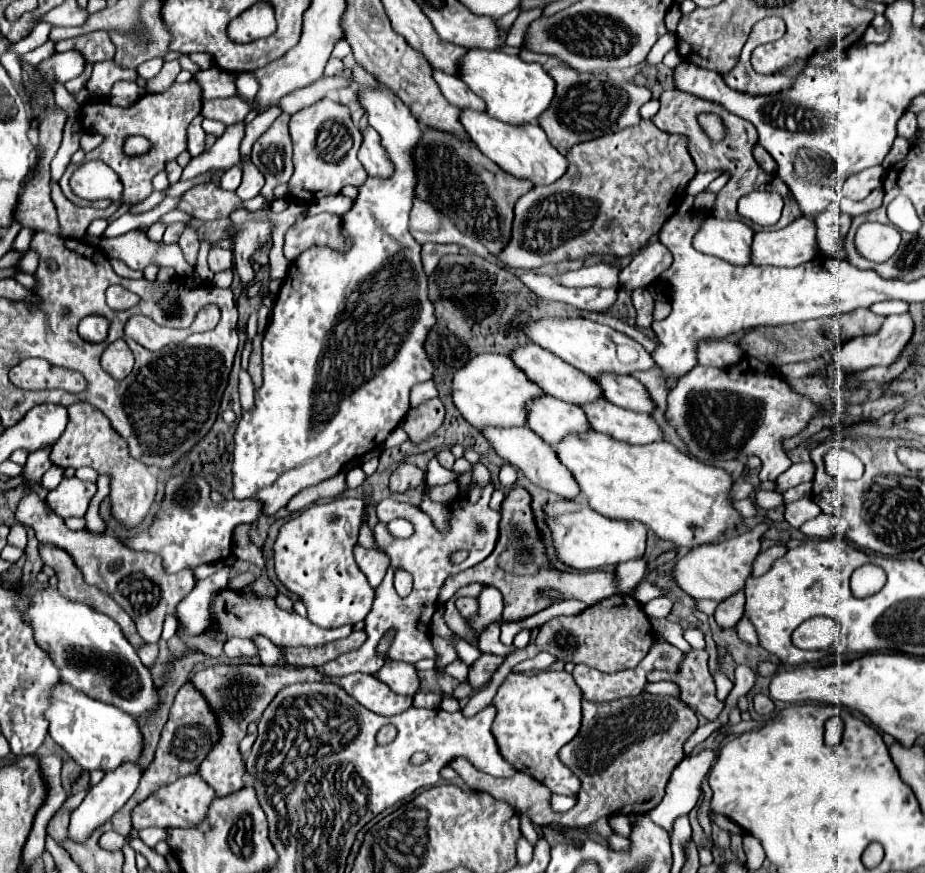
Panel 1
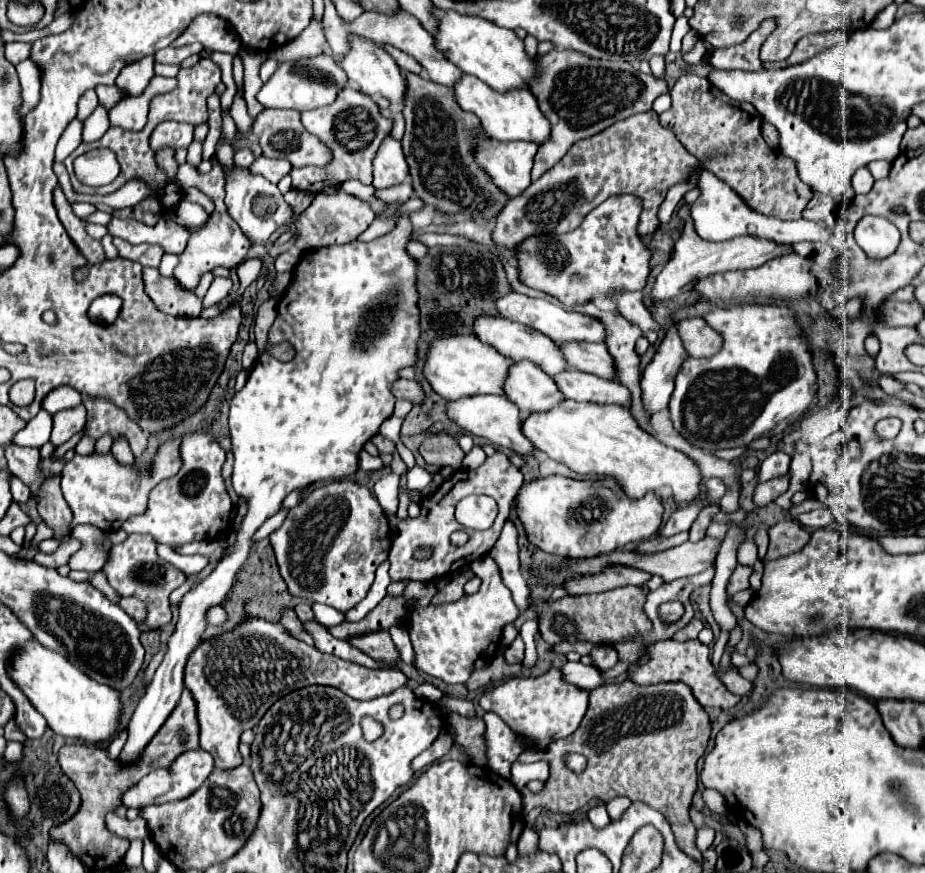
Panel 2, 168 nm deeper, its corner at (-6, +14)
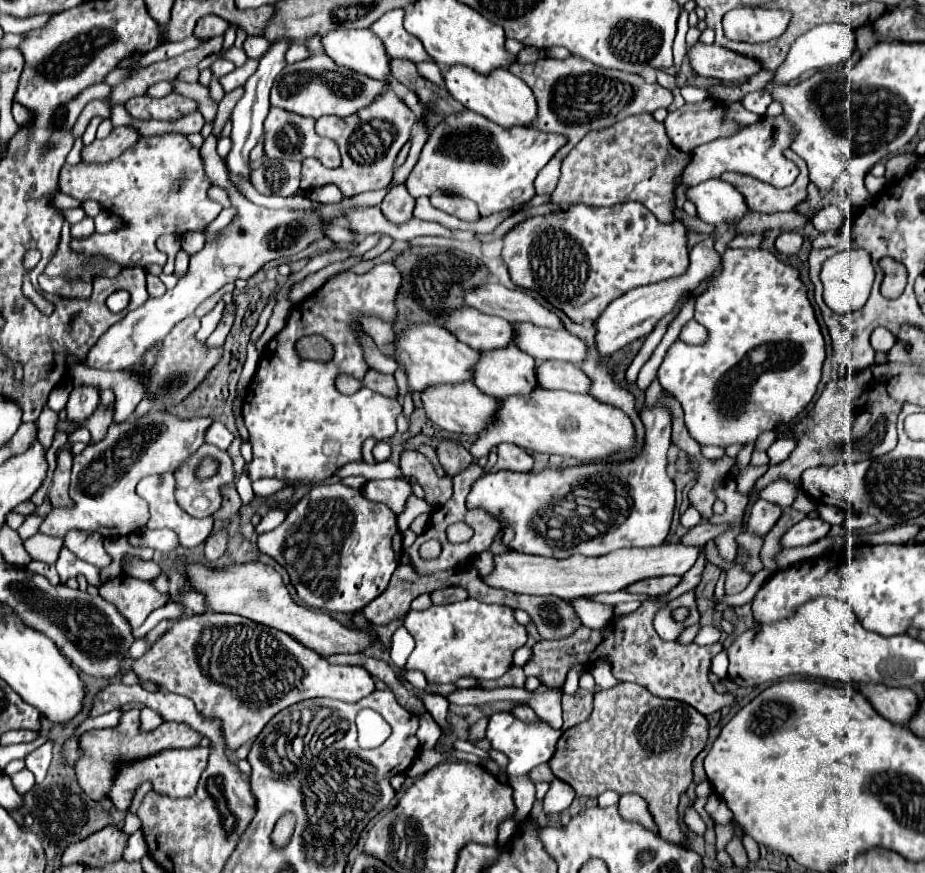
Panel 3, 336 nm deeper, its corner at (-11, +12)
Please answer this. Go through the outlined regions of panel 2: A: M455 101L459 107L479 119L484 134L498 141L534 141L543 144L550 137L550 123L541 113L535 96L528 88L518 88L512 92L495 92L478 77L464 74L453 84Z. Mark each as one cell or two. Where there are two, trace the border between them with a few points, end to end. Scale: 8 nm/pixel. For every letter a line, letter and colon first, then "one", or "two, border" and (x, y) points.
A: one

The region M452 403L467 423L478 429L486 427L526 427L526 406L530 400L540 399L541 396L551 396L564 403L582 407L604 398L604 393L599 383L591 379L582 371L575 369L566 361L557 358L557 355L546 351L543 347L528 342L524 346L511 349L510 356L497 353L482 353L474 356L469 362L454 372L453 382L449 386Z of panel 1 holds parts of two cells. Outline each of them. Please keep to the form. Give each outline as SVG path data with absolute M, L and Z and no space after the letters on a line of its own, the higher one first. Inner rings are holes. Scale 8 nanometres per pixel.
M528 342L524 346L511 349L510 357L513 358L515 365L519 369L529 376L529 379L541 386L546 396L555 397L555 399L560 399L564 403L570 403L578 407L604 398L601 386L596 380L582 374L582 371L575 369L563 359L557 358L554 353L546 351L543 347L537 346L537 344Z
M482 353L454 372L453 382L449 386L452 403L467 423L478 429L486 427L526 427L526 406L530 400L546 396L541 386L529 379L529 376L515 365L513 358L497 353Z

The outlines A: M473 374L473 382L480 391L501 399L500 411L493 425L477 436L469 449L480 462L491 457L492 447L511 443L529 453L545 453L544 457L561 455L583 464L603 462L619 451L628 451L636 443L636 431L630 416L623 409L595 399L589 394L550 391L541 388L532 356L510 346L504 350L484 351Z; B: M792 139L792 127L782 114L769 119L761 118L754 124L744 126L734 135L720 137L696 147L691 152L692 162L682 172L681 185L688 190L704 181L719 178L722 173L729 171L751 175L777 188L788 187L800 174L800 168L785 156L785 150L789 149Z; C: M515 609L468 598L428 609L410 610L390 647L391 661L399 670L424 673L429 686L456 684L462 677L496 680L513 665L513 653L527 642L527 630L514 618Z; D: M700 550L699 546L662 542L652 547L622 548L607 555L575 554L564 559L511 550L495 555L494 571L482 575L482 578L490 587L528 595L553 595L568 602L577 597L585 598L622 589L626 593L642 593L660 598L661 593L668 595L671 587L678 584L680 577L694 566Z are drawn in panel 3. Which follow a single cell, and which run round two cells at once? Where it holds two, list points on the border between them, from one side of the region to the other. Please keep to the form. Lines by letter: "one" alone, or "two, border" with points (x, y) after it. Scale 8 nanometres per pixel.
A: two, border (540, 388), (534, 389), (526, 396), (521, 397), (517, 395), (501, 400)
B: one
C: two, border (403, 625), (414, 640), (413, 648), (407, 656), (404, 668)
D: two, border (679, 577), (676, 575), (664, 575), (642, 578), (632, 582), (623, 589)

